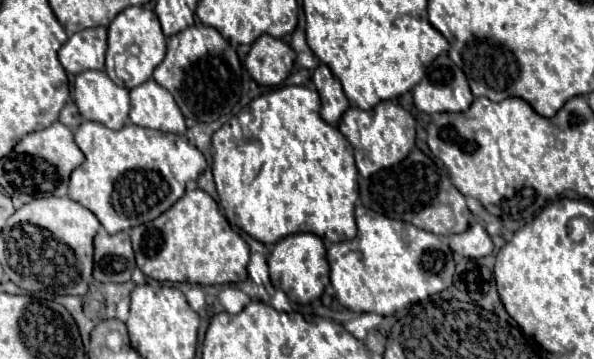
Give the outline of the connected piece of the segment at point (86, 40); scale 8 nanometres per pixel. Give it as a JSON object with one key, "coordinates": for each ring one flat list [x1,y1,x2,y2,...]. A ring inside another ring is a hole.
{"coordinates":[[92,27,82,29,74,33,58,51,62,67,78,75,80,71,104,69,104,57,106,57,106,29,104,27]]}

